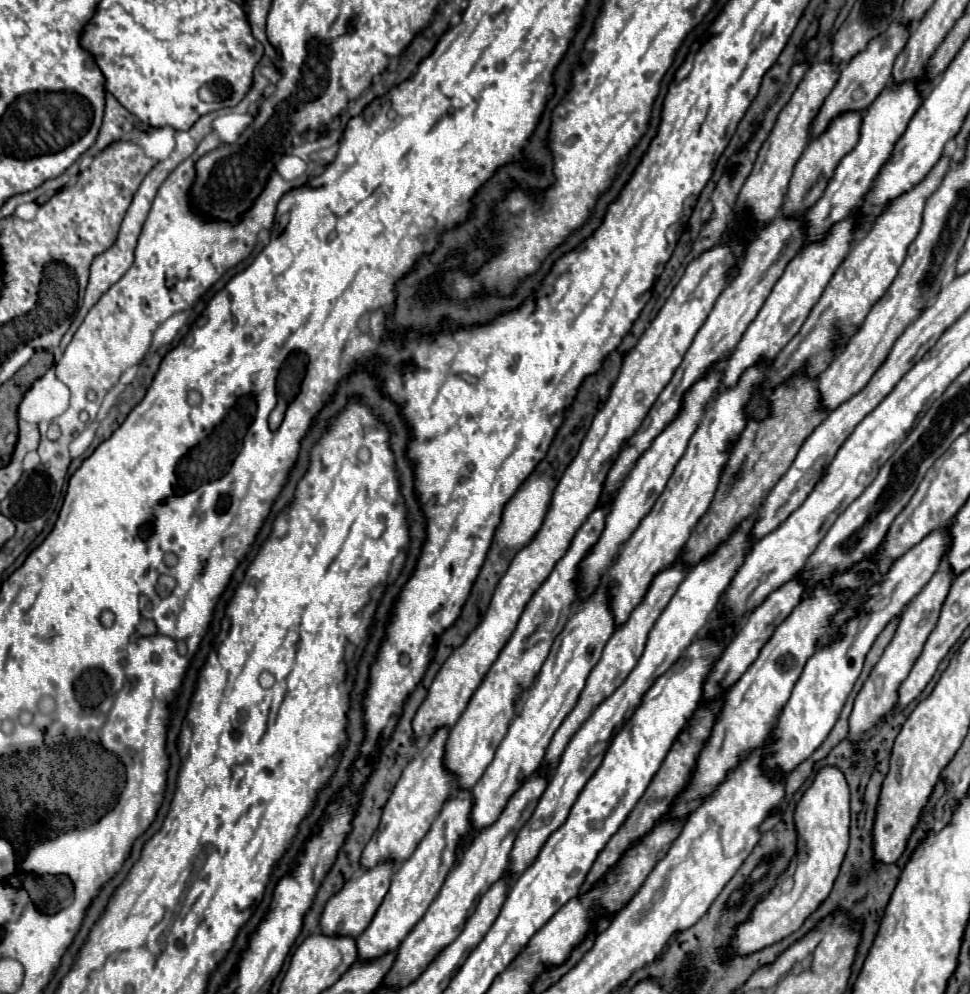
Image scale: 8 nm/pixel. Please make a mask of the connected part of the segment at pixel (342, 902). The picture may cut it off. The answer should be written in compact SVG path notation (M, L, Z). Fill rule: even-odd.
M386 861L376 865L374 869L364 871L358 879L348 881L340 893L336 893L324 907L322 919L320 919L320 933L328 937L358 937L368 923L372 921L376 909L380 907L384 895L388 893L390 887L390 877L394 873L394 863Z

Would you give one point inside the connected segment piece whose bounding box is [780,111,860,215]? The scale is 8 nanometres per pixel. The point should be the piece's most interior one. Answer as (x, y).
(812, 172)

